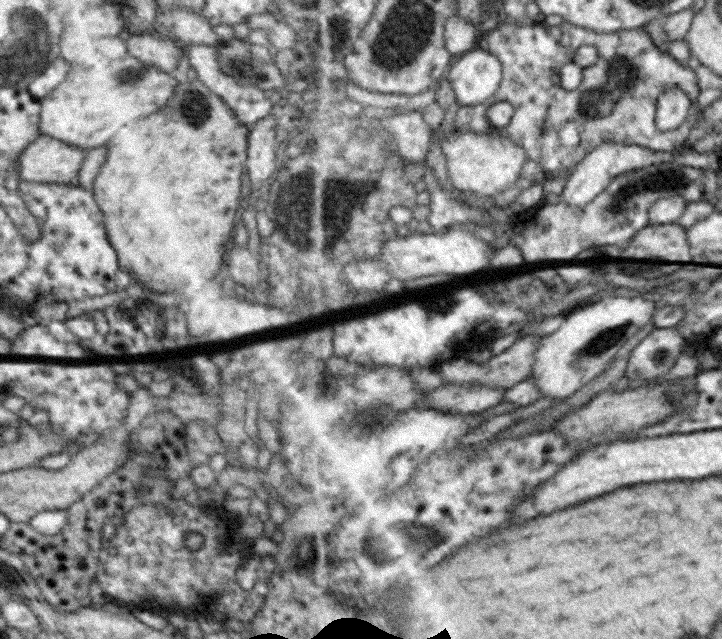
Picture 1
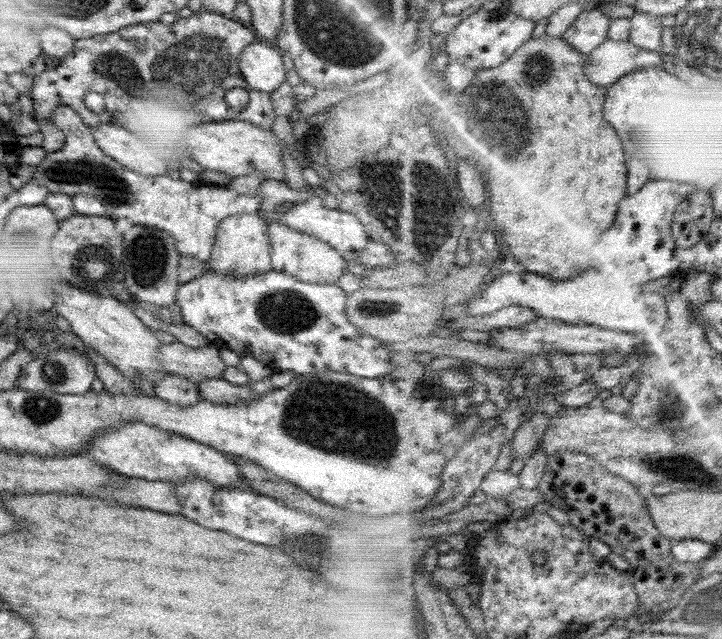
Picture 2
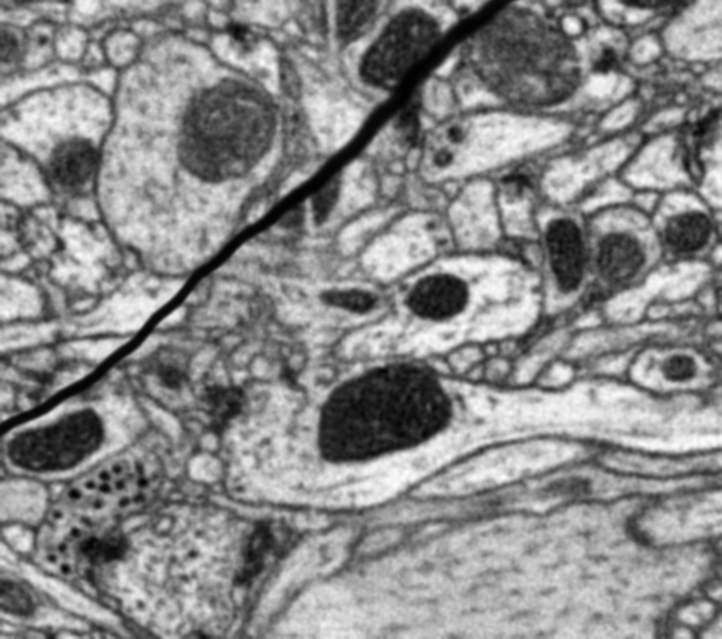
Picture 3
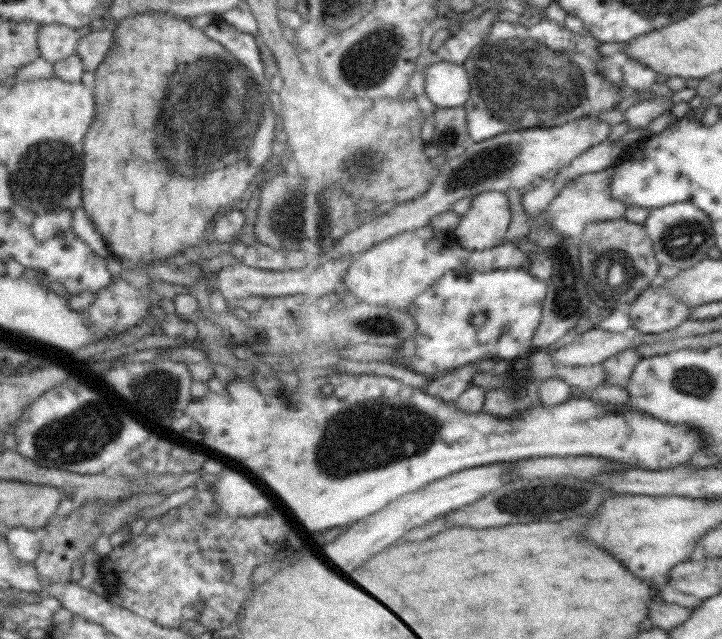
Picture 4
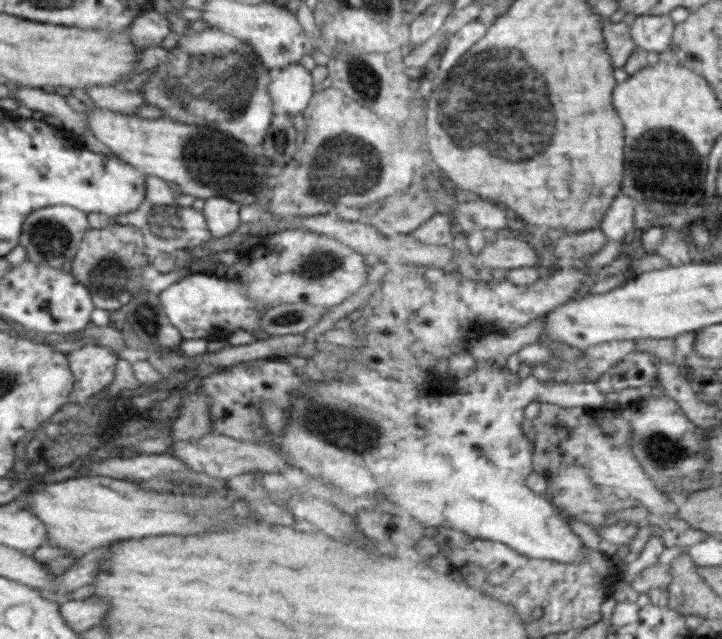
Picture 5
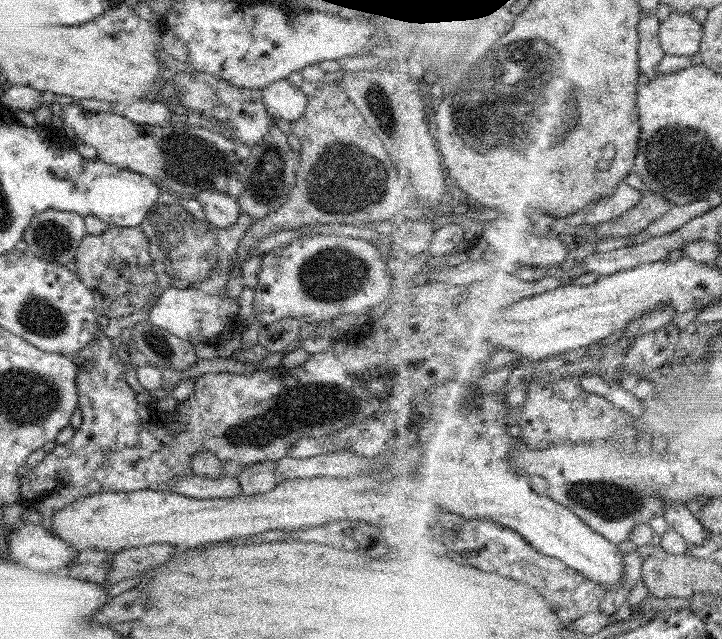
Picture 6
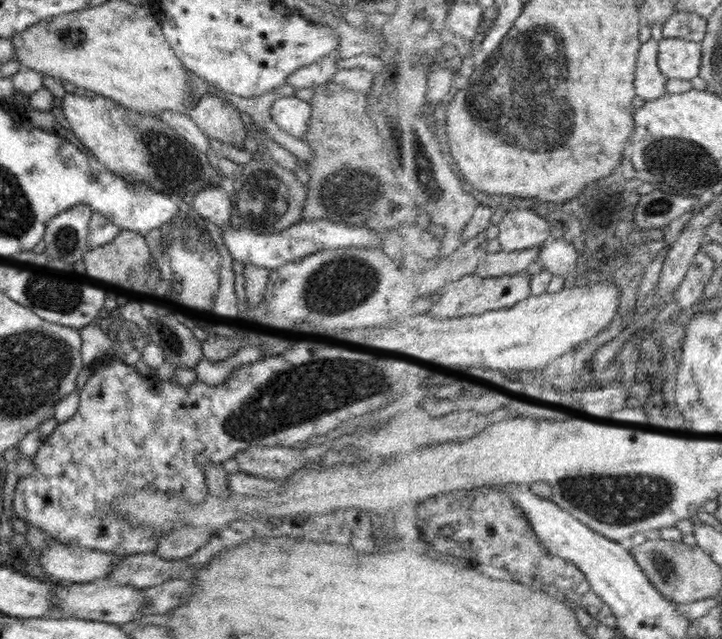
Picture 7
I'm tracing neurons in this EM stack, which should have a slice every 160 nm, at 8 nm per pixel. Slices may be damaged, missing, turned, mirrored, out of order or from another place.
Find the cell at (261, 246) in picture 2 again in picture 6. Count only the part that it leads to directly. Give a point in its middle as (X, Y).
(222, 211)

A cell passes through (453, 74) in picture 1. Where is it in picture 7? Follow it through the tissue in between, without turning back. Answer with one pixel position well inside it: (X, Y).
(292, 116)

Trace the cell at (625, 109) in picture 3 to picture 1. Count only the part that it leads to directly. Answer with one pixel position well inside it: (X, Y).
(591, 178)

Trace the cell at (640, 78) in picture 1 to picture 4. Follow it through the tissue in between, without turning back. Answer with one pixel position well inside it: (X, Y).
(523, 79)

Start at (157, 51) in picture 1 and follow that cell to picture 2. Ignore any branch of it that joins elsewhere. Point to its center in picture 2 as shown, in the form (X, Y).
(594, 27)

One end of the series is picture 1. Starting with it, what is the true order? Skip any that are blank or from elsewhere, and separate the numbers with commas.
1, 2, 3, 4, 5, 6, 7

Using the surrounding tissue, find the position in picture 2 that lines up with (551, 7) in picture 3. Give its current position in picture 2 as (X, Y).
(162, 26)

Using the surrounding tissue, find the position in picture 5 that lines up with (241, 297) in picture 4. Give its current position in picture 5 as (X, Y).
(468, 274)

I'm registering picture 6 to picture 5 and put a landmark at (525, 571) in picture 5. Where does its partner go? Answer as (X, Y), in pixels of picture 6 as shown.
(530, 565)

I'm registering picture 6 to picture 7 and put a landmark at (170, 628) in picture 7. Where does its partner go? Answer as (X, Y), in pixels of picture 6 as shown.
(167, 629)

